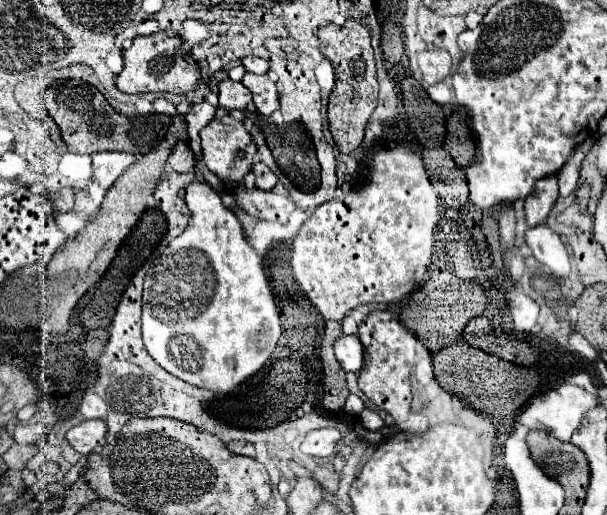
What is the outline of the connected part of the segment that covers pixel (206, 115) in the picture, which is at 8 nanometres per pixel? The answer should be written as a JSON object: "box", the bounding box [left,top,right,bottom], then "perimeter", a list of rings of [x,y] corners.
{"box":[185,101,215,159],"perimeter":[[[201,101],[201,103],[195,103],[189,113],[185,115],[187,119],[187,127],[189,127],[189,145],[195,153],[197,159],[201,159],[201,141],[199,141],[199,131],[209,125],[215,117],[215,107],[209,105],[207,101]]]}

